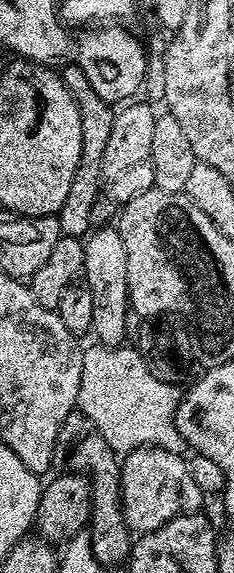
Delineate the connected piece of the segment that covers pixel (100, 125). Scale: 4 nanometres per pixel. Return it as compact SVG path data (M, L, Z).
M67 64L61 72L65 86L74 96L81 114L81 162L77 162L77 174L73 174L73 183L69 186L69 195L65 197L65 206L59 211L59 230L64 236L86 237L92 231L89 220L92 203L100 194L103 179L101 166L105 158L105 146L109 143L109 133L113 131L116 109L102 100L89 78L75 64Z

